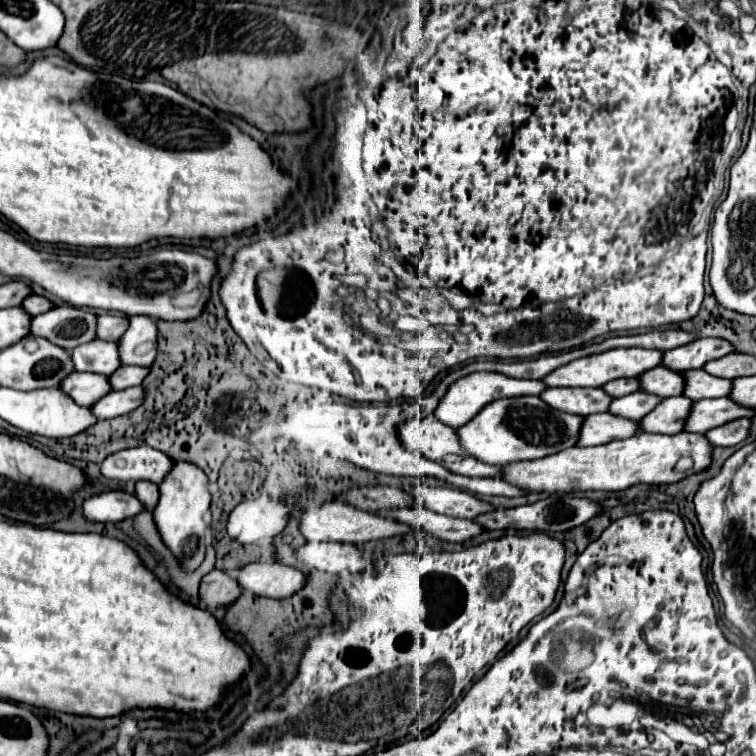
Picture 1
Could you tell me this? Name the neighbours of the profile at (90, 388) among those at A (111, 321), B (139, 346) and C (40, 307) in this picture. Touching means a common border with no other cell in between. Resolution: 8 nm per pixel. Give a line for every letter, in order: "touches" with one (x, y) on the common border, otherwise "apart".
A: apart
B: apart
C: apart

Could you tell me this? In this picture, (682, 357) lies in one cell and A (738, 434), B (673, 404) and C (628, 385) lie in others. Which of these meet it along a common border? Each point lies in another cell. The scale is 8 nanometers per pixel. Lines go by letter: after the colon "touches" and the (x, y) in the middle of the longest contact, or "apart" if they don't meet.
A: apart
B: apart
C: apart

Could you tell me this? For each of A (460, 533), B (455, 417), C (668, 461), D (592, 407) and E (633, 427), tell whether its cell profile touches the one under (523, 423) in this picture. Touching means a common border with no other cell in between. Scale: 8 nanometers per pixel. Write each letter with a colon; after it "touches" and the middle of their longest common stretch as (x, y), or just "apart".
A: apart
B: touches (492, 402)
C: touches (540, 458)
D: touches (559, 410)
E: touches (580, 431)

